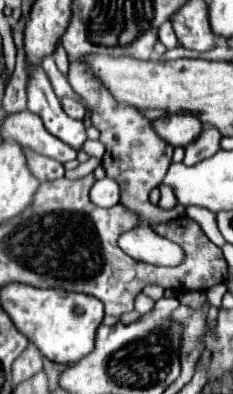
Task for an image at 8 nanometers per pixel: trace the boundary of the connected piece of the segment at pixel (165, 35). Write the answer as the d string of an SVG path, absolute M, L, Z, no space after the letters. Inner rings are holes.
M168 21L158 29L158 39L160 39L168 49L178 47L178 39L176 39L176 35L174 35L174 31L172 31L172 25L170 25Z

